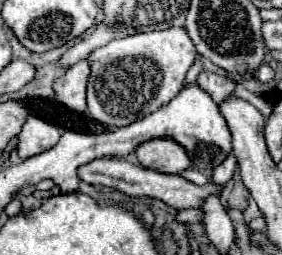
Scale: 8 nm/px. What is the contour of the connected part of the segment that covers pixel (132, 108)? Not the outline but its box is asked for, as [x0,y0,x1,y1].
[88,27,196,127]

